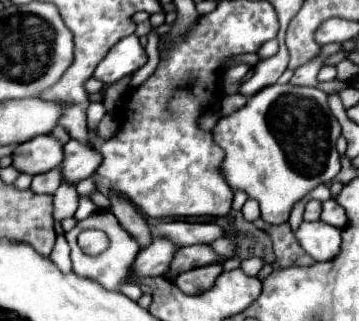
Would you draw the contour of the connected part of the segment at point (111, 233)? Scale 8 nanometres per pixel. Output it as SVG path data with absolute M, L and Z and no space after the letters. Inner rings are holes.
M95 211L91 213L87 219L79 221L69 233L65 233L67 241L69 241L69 247L71 247L71 261L73 261L73 273L77 273L79 277L85 277L85 279L93 279L97 283L101 283L103 287L107 289L117 289L121 283L127 281L129 277L129 267L133 263L133 259L137 257L139 253L139 245L137 241L119 225L119 221L113 217L113 213L109 211ZM83 229L99 229L103 233L107 233L109 237L109 247L99 253L99 255L87 255L81 251L81 247L77 245L77 235L83 231Z

